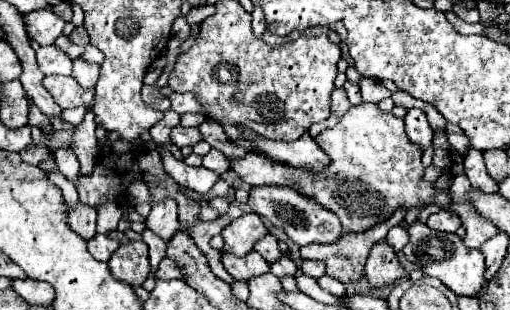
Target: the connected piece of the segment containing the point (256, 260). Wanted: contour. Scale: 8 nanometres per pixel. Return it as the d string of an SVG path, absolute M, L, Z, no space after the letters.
M255 250L243 258L239 256L231 256L229 252L223 252L223 266L225 270L235 278L235 280L249 280L253 276L261 276L265 272L269 272L267 262L263 260L261 254L257 254Z

